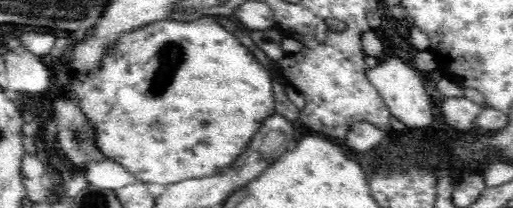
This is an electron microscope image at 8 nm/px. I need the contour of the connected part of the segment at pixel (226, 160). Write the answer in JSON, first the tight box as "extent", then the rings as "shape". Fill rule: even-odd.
{"extent":[67,18,274,185],"shape":[[[198,18],[194,22],[178,22],[178,20],[159,20],[148,26],[137,28],[127,35],[124,35],[114,46],[101,58],[101,67],[92,69],[87,73],[82,73],[79,77],[73,79],[69,77],[67,88],[73,96],[76,97],[80,105],[80,109],[86,115],[86,119],[92,123],[92,127],[96,128],[96,136],[98,136],[98,148],[114,158],[116,162],[120,162],[122,166],[126,166],[136,180],[142,183],[158,183],[163,185],[174,184],[190,178],[202,178],[202,176],[212,176],[216,174],[216,168],[224,168],[228,166],[234,156],[240,156],[246,146],[250,144],[254,132],[258,132],[258,128],[262,126],[262,120],[272,116],[274,110],[274,92],[272,92],[272,80],[268,76],[268,70],[254,58],[254,54],[234,36],[230,34],[226,28],[222,28],[218,22],[214,22],[212,18]],[[138,104],[156,104],[160,108],[164,108],[164,112],[156,112],[156,116],[152,116],[152,120],[148,122],[134,122],[130,114],[138,114]]]}

